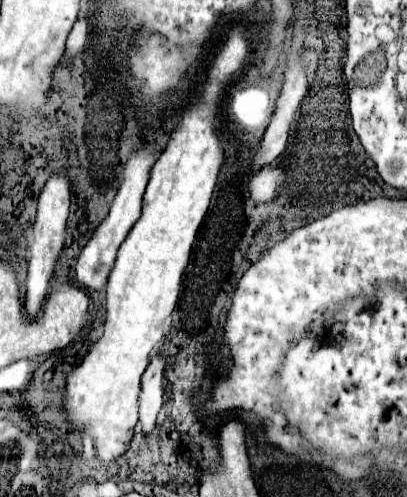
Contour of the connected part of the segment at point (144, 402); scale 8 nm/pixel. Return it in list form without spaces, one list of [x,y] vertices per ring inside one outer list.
[[[156,352],[150,366],[146,368],[142,376],[142,390],[140,390],[140,430],[144,436],[150,436],[156,426],[156,416],[162,408],[162,396],[164,396],[164,356],[162,352]]]

